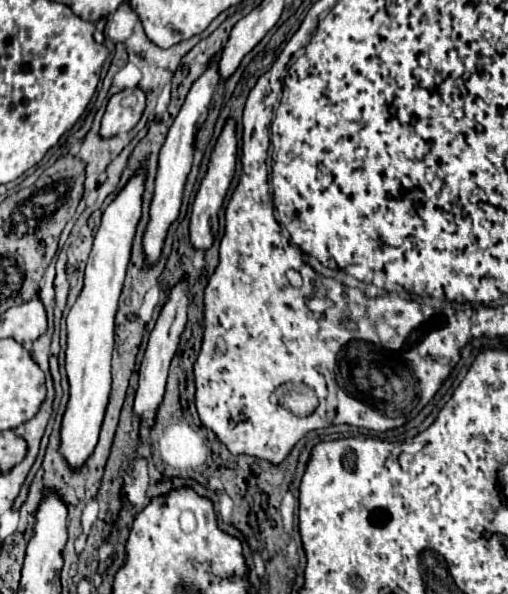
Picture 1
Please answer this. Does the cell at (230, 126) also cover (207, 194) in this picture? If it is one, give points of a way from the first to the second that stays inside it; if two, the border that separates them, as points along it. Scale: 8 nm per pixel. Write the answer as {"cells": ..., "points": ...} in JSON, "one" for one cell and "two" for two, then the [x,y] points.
{"cells":"one","points":[[223,161]]}

